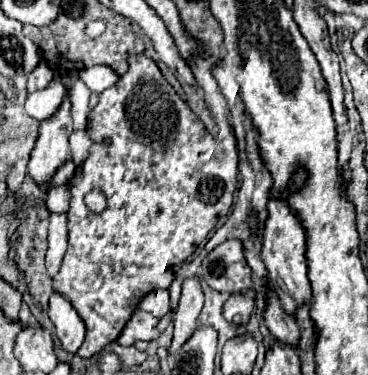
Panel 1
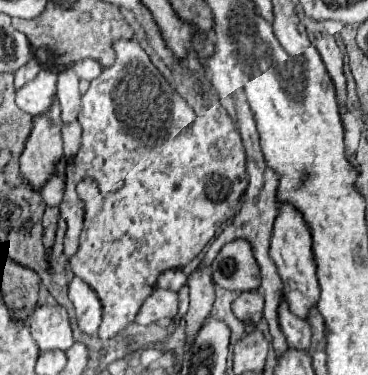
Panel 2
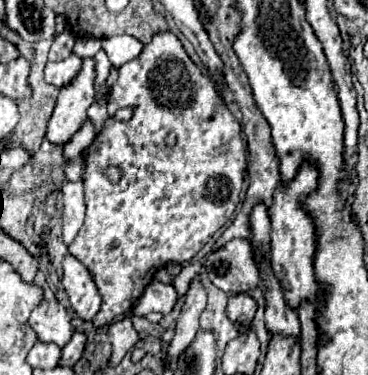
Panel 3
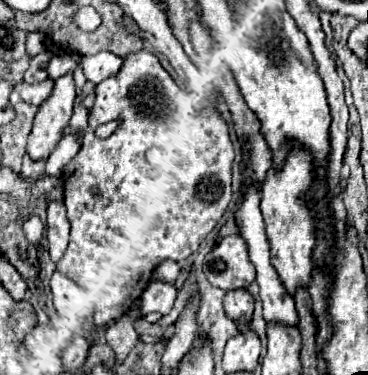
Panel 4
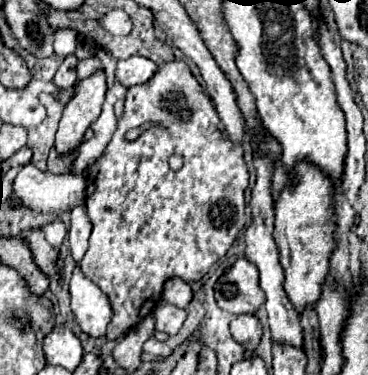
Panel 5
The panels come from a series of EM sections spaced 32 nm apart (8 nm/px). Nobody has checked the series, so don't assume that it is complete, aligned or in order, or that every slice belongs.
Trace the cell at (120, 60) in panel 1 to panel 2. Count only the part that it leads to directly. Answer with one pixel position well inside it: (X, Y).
(58, 40)

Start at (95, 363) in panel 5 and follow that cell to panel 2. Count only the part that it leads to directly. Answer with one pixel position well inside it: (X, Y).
(78, 354)

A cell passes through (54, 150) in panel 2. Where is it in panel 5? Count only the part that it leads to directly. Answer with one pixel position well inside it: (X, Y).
(86, 106)

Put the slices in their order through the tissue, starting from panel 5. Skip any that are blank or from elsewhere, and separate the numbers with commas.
5, 4, 3, 1, 2

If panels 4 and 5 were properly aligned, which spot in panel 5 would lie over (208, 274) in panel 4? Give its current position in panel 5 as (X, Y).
(218, 298)

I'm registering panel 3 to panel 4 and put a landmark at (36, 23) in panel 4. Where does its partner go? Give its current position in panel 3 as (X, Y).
(63, 2)

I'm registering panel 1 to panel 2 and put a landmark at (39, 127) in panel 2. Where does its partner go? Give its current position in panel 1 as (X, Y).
(48, 136)

